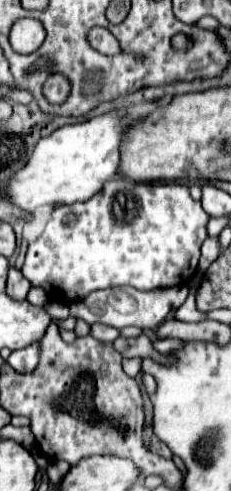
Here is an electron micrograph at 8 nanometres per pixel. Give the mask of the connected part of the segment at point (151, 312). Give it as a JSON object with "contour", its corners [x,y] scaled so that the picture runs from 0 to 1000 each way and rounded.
{"contour":[[[771,580],[736,589],[658,589],[658,593],[606,593],[580,585],[476,585],[442,593],[407,593],[398,601],[303,617],[312,642],[355,642],[372,658],[450,658],[502,670],[589,662],[606,670],[675,670],[719,646],[736,646],[745,633],[762,633],[814,605],[814,585]]]}

